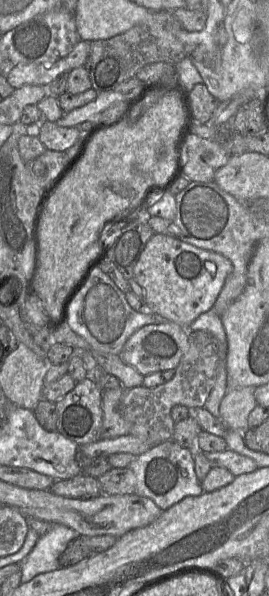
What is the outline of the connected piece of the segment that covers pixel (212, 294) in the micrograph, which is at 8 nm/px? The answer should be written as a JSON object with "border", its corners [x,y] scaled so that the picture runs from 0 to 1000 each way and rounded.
{"border":[[[572,393],[498,446],[494,468],[532,483],[539,513],[561,525],[695,552],[736,530],[792,515],[862,453],[862,441],[810,424],[732,416],[632,396]]]}

